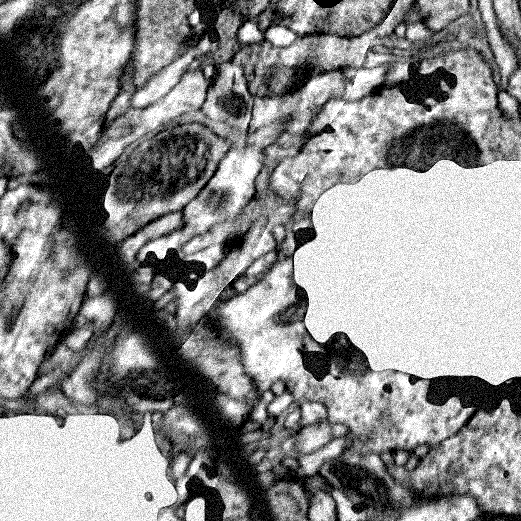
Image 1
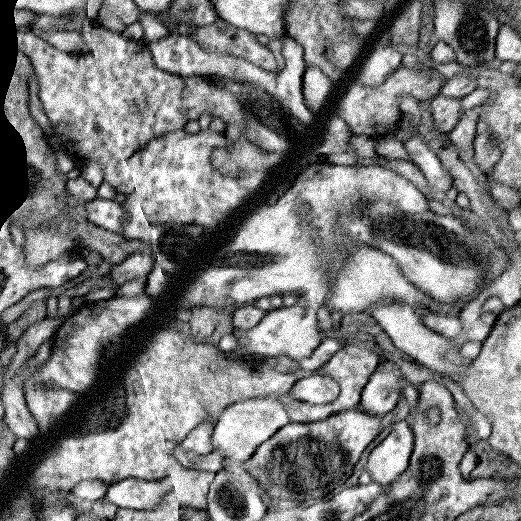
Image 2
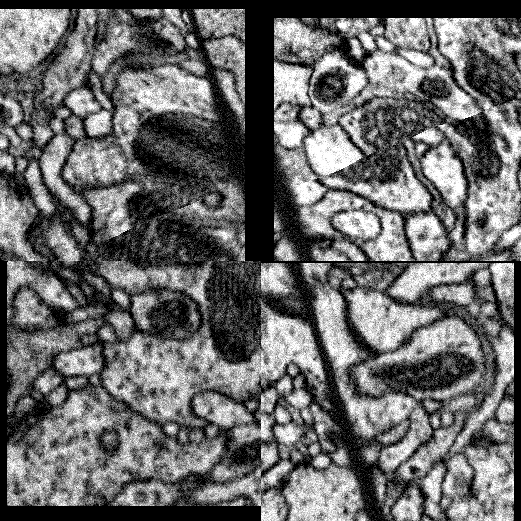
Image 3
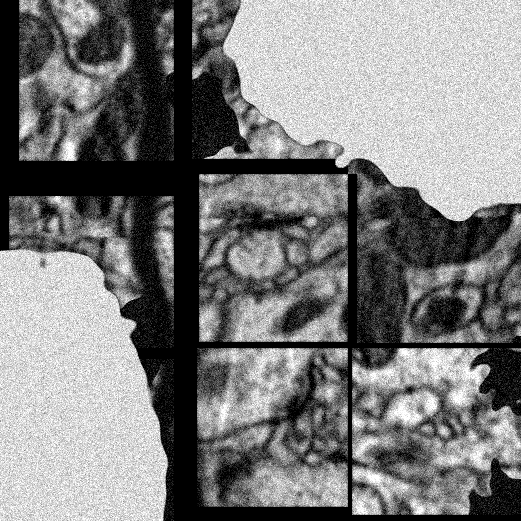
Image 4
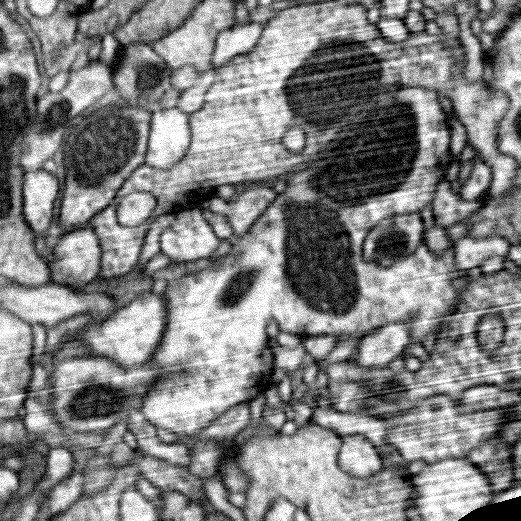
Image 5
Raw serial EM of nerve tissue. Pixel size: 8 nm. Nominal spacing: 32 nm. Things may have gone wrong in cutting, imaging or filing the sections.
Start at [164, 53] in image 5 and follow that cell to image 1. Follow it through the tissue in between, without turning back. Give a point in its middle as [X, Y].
[299, 109]

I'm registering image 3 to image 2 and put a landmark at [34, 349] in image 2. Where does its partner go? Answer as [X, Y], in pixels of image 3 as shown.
[73, 214]

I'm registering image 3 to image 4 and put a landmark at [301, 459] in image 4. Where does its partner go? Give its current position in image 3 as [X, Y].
[334, 458]

